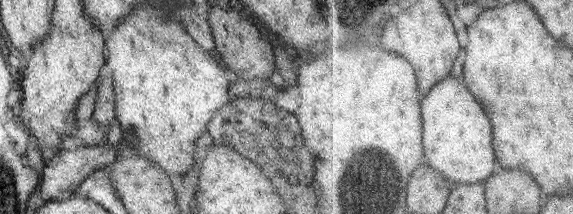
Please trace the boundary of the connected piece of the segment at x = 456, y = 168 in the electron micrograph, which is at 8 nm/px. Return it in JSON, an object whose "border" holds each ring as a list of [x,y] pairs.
{"border":[[[449,75],[424,98],[426,161],[443,171],[456,184],[477,184],[487,181],[497,170],[494,142],[495,124],[485,111],[485,105],[469,89],[466,80]]]}

